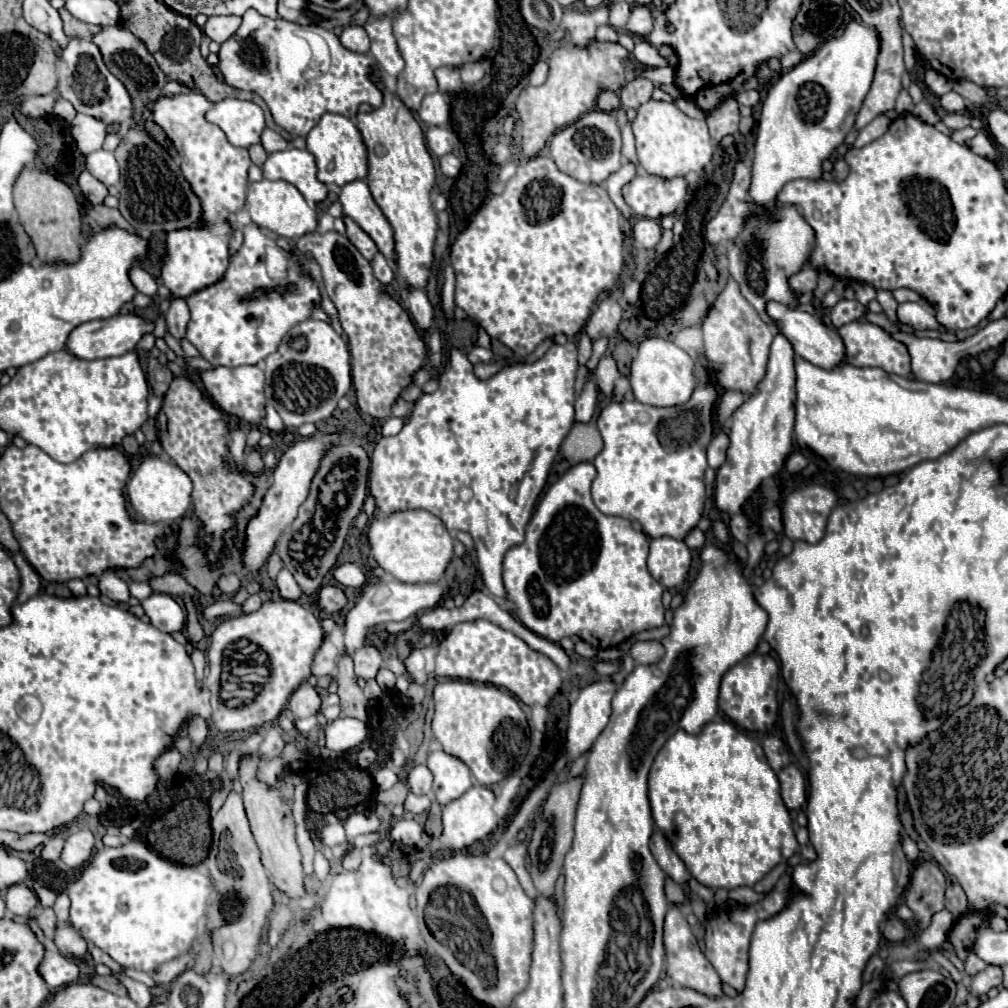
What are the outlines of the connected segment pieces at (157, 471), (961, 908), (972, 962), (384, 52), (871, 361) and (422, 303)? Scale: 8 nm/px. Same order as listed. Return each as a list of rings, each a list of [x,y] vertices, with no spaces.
[[[152,455],[152,457],[146,457],[140,463],[140,467],[134,471],[128,483],[128,497],[134,511],[144,521],[176,521],[190,509],[192,481],[174,461]]]
[[[950,883],[948,889],[946,889],[946,901],[944,901],[946,909],[952,913],[952,915],[962,915],[966,911],[966,893],[962,891],[962,887],[958,883]]]
[[[968,953],[968,959],[966,959],[966,973],[968,975],[976,975],[978,971],[982,971],[986,967],[986,963],[976,955],[976,953]]]
[[[370,17],[366,23],[366,33],[370,37],[370,51],[386,75],[396,77],[404,69],[404,59],[396,47],[396,39],[392,35],[390,17]]]
[[[852,321],[838,329],[844,345],[846,345],[846,361],[856,367],[880,367],[888,373],[896,373],[902,377],[912,377],[910,373],[910,353],[904,343],[896,341],[882,327],[868,321]]]
[[[408,289],[406,297],[408,297],[408,309],[410,309],[414,323],[422,331],[428,329],[432,325],[432,305],[426,297],[426,291],[424,289]]]

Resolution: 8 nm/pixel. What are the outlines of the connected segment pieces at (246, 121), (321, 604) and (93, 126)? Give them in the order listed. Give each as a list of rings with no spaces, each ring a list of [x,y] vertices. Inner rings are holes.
[[[224,99],[216,103],[206,119],[218,125],[236,147],[260,143],[260,133],[266,127],[264,111],[256,103],[242,99]]]
[[[322,585],[314,599],[314,605],[328,615],[340,613],[346,607],[346,603],[348,603],[348,599],[338,585]]]
[[[78,113],[72,119],[72,137],[74,137],[78,149],[84,155],[88,155],[102,147],[102,141],[106,137],[106,125],[94,117]]]

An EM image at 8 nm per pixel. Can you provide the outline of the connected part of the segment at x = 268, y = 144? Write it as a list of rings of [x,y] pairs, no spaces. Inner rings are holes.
[[[266,127],[264,133],[262,133],[262,147],[266,149],[266,153],[274,153],[274,151],[288,149],[290,145],[288,145],[288,141],[282,135],[278,135],[276,131],[272,131],[272,129]]]

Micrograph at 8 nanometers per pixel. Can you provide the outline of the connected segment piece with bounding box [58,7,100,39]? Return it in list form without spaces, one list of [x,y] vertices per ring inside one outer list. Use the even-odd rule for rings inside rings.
[[[64,7],[58,9],[58,13],[60,13],[60,17],[62,17],[64,33],[66,33],[68,37],[84,37],[84,39],[90,39],[94,33],[100,31],[98,25],[88,25],[88,23],[78,21],[78,19],[72,17],[72,15],[68,13],[68,9],[64,9]]]

